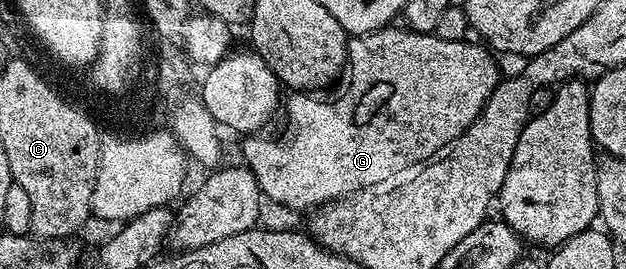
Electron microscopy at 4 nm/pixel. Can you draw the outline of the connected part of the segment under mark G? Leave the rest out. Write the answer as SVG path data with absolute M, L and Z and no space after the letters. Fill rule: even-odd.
M383 29L373 31L370 35L359 35L351 38L348 43L348 75L350 71L350 84L346 87L346 92L339 97L335 103L321 103L318 99L309 99L311 96L306 93L291 94L291 99L284 103L284 115L286 111L286 135L279 139L258 139L262 137L250 137L242 147L242 155L245 166L255 175L261 194L271 199L274 203L279 203L282 207L291 207L294 211L313 212L315 209L323 207L326 203L335 203L338 199L348 199L352 195L357 195L367 189L378 189L391 181L397 180L403 173L433 160L443 149L449 148L455 139L460 138L476 121L476 117L484 108L491 93L500 82L498 75L498 63L493 59L485 46L471 41L440 41L435 35L421 35L415 31L405 29Z

